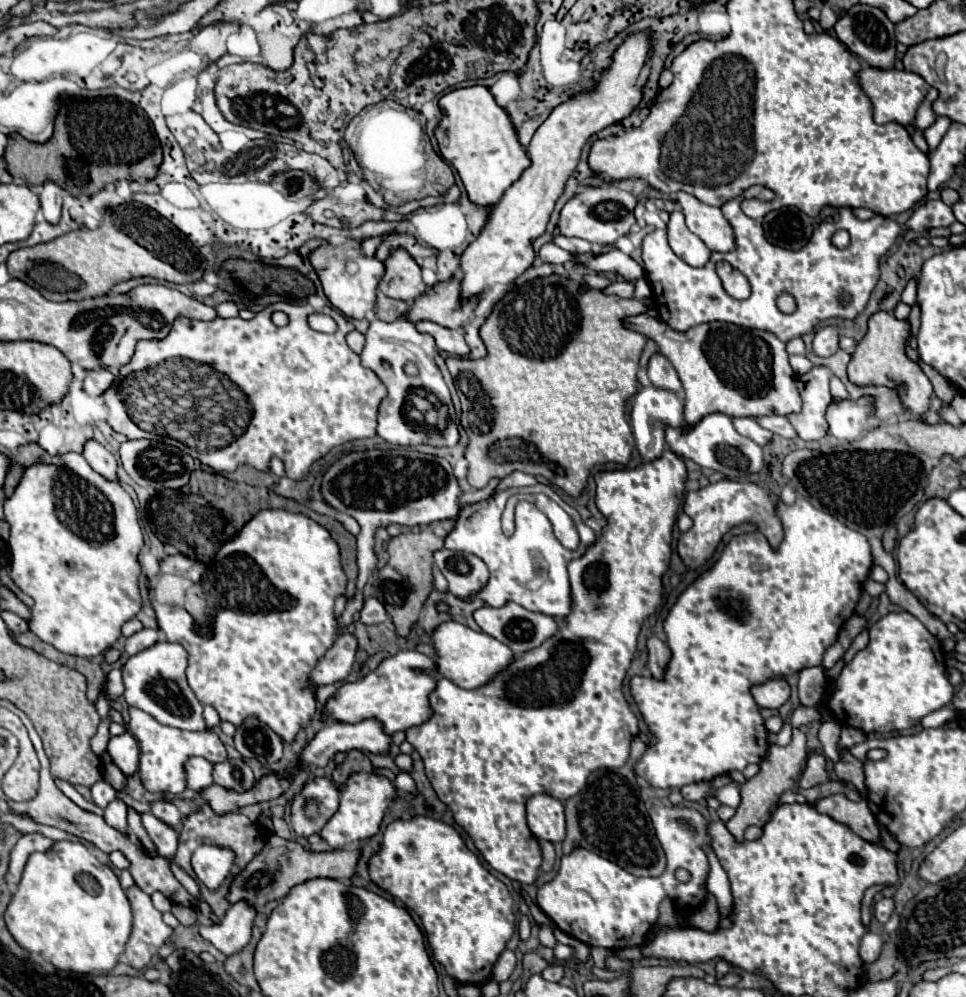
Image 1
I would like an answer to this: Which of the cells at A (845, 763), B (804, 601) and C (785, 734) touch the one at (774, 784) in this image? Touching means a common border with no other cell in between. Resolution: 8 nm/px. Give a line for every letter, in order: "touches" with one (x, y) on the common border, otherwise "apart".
A: apart
B: touches (766, 755)
C: touches (787, 744)

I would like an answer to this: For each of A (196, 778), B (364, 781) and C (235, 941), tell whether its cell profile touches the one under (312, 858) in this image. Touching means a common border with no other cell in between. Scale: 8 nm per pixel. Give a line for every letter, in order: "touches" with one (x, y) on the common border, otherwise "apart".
A: apart
B: touches (341, 847)
C: touches (246, 902)

